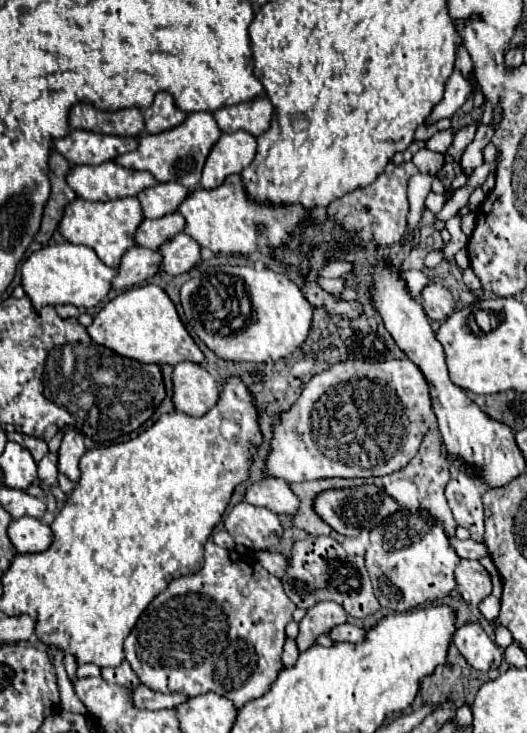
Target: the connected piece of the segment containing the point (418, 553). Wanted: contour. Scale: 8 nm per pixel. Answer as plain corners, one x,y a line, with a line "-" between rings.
400,510
388,516
370,532
370,548
364,558
378,602
392,612
408,612
428,602
438,602
456,588
454,568
460,558
450,548
442,524
426,510

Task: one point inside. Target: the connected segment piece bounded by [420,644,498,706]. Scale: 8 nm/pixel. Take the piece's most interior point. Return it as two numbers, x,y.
455,679

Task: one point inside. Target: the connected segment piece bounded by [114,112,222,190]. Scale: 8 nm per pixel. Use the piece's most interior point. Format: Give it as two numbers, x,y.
178,155

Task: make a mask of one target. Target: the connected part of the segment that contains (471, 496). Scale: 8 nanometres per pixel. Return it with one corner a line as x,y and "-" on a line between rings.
458,472
450,478
448,486
444,488
448,506
458,522
464,526
474,542
482,542
484,538
484,510
482,510
482,486
470,480
464,472

